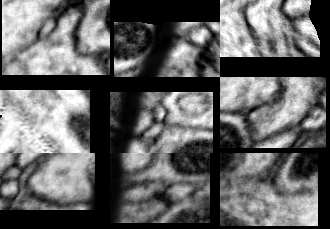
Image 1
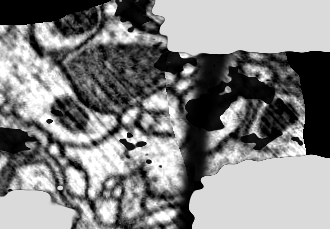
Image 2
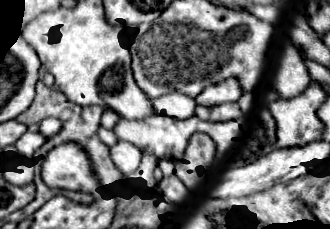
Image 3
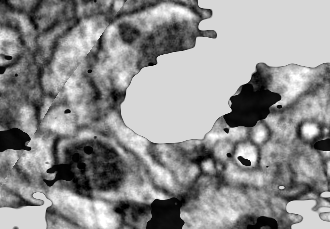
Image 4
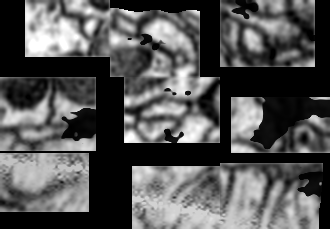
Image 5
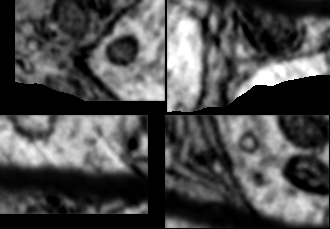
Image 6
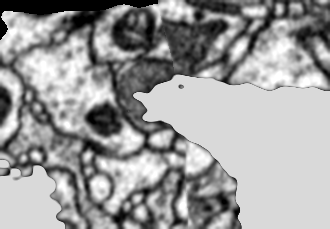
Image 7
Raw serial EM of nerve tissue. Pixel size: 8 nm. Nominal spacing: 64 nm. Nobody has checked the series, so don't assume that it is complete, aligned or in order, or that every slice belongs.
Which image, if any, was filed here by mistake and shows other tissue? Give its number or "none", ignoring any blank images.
6

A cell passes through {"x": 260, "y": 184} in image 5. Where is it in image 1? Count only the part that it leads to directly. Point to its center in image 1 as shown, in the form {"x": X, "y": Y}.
{"x": 270, "y": 27}

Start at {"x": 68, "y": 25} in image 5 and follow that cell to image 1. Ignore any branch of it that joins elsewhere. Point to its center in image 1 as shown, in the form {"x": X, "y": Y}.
{"x": 60, "y": 109}

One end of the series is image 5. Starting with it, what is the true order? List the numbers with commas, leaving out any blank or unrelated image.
5, 4, 3, 7, 2, 1

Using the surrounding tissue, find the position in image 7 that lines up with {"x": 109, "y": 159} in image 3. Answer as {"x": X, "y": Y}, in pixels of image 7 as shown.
{"x": 84, "y": 188}

